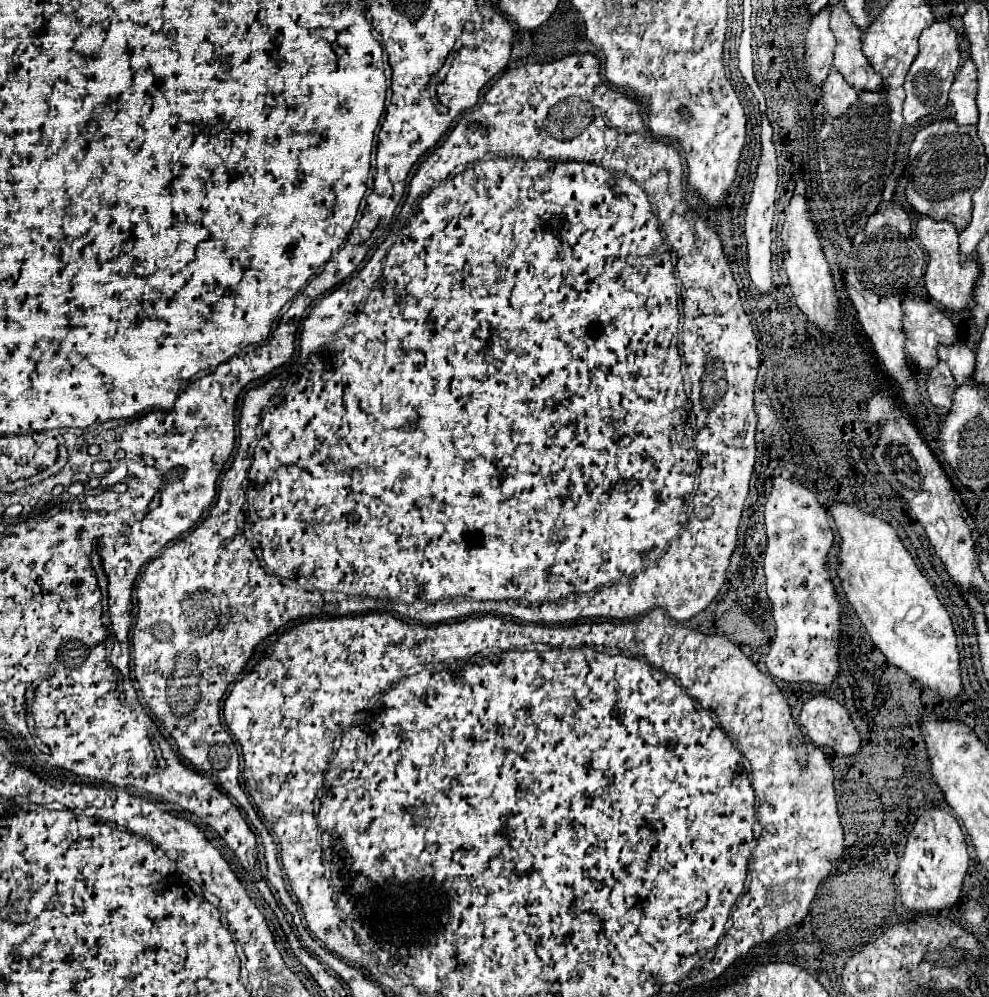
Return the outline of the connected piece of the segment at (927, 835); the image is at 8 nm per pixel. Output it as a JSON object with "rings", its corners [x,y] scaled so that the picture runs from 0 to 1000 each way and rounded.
{"rings":[[[940,811],[930,817],[916,844],[908,872],[910,902],[914,912],[930,916],[963,910],[971,900],[979,868],[981,860],[977,852],[977,842],[967,819],[952,811]]]}

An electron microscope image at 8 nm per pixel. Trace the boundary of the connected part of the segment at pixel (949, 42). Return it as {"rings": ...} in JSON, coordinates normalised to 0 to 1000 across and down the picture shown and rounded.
{"rings":[[[954,19],[944,21],[940,27],[936,27],[930,35],[930,51],[916,75],[914,89],[914,121],[916,125],[928,123],[932,117],[948,113],[959,103],[959,91],[963,85],[963,79],[967,75],[967,69],[971,67],[971,45],[969,45],[969,31]]]}

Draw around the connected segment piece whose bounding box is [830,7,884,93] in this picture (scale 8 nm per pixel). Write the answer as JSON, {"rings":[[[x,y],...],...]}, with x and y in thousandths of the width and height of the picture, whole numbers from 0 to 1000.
{"rings":[[[841,7],[839,27],[845,37],[843,67],[853,75],[853,79],[868,91],[892,93],[892,77],[882,69],[876,55],[872,53],[872,31],[863,25],[861,17],[851,7]]]}

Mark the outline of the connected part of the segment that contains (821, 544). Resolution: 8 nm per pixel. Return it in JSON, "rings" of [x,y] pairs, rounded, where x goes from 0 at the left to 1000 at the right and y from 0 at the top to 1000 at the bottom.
{"rings":[[[787,478],[783,480],[781,494],[772,507],[772,525],[777,537],[777,549],[772,555],[772,575],[775,575],[775,593],[781,605],[781,617],[785,623],[785,639],[775,657],[777,675],[785,681],[797,685],[827,685],[839,687],[849,677],[849,643],[851,643],[851,607],[843,585],[835,571],[837,553],[841,549],[843,537],[837,527],[835,511],[827,505],[825,496],[813,486],[803,484],[801,480]]]}

